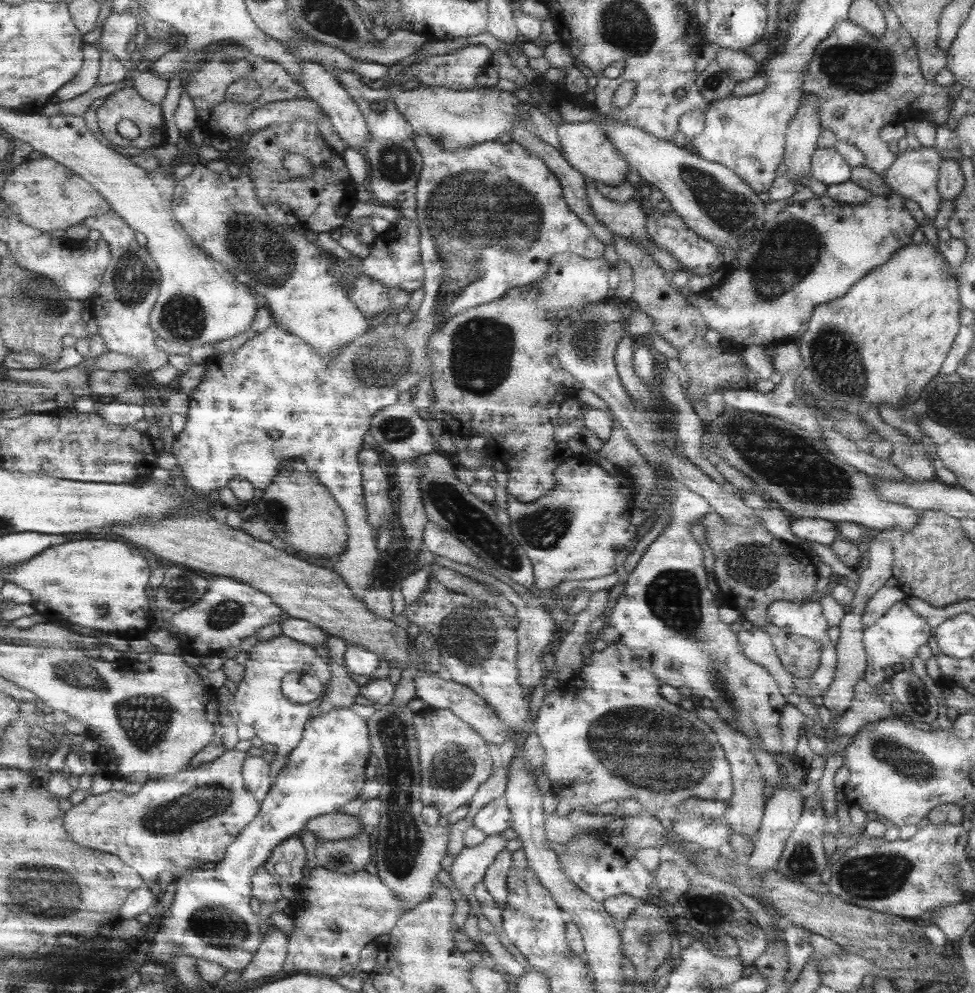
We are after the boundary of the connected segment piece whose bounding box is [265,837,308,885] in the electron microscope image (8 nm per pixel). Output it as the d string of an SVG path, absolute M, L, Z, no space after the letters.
M293 837L285 840L280 847L274 851L273 857L268 860L265 867L273 874L274 877L279 877L276 866L280 862L286 862L291 866L291 874L288 880L294 884L302 884L304 882L304 872L302 868L306 868L308 864L308 848L306 844L302 845L302 839Z

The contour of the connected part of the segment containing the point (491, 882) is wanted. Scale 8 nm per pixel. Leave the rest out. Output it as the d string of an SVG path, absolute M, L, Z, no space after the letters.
M505 849L496 855L494 862L486 869L482 883L502 910L508 903L509 872L512 870L511 853Z

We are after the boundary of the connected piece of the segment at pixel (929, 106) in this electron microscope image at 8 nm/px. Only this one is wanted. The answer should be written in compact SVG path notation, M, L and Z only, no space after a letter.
M846 18L818 43L803 74L803 97L811 94L817 98L822 129L833 132L837 140L858 147L864 152L863 165L876 174L884 174L897 156L878 136L884 126L929 118L930 114L930 121L936 126L953 123L949 87L926 80L916 56L914 41L904 27L874 38Z

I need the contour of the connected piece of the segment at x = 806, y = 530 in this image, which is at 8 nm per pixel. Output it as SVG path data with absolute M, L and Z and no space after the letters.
M791 518L791 530L801 540L830 546L838 538L838 525L816 518Z

